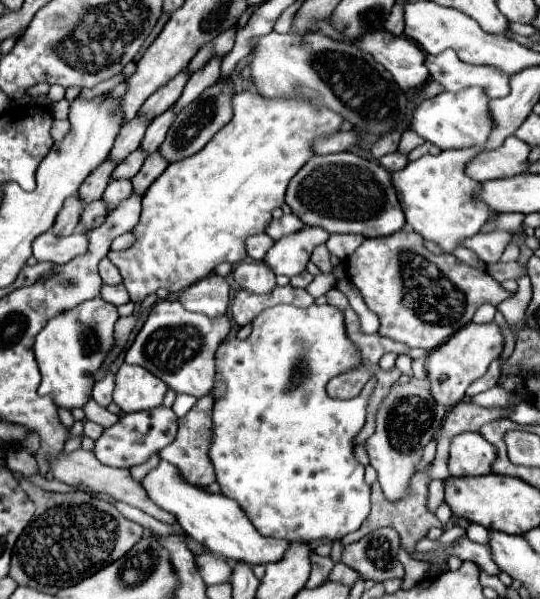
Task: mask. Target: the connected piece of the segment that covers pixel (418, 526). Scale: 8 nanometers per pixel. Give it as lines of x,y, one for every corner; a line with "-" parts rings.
425,468
425,470
417,472
417,474
411,478
407,496
401,498
399,502
391,502
391,500
387,500
387,498
383,496
381,486
375,482
375,484
371,486
371,512
369,512
367,520
361,524
361,528
359,528
357,532
351,532
351,534
343,536
343,538
341,538
341,544
343,544
343,546
349,546
349,544
361,540
365,534
369,534
369,532
373,532
373,530
379,530
379,528
385,528
385,526
393,526
393,528
399,532
399,536
401,536
401,544
403,544
405,552
407,552
407,554
415,554
415,544
417,544
423,536
427,536
429,528
439,526
437,516
431,514
431,512
427,510
427,506
425,506
425,502
427,502
427,484
429,484
429,478
427,478
427,468

